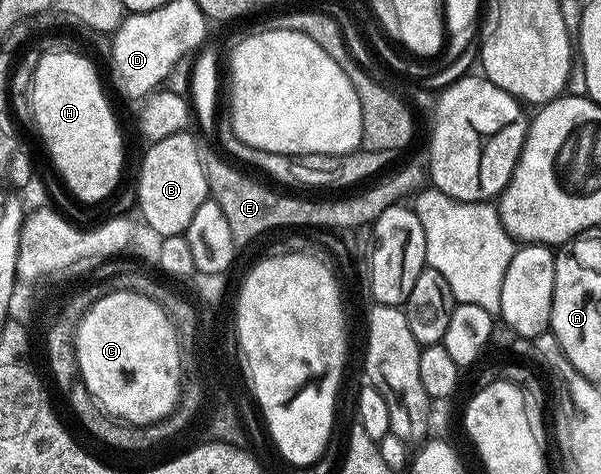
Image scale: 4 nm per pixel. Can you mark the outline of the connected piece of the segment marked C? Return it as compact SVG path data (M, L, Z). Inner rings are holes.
M137 290L113 292L92 303L89 311L81 315L73 340L80 381L101 410L130 426L149 425L166 418L176 408L181 394L180 340L177 327L160 301L145 294Z

